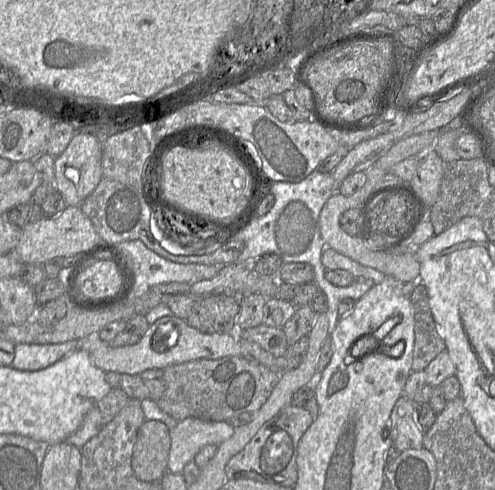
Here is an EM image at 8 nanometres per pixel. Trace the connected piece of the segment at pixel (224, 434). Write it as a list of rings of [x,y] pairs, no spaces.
[[[188,417],[177,423],[170,432],[171,448],[167,472],[182,474],[187,463],[207,445],[218,446],[229,439],[234,428],[227,422]]]

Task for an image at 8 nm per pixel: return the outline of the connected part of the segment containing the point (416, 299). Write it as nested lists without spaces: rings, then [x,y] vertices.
[[[418,281],[414,284],[409,300],[415,312],[412,372],[424,371],[438,354],[446,350],[446,347],[444,340],[437,332],[424,284]]]

